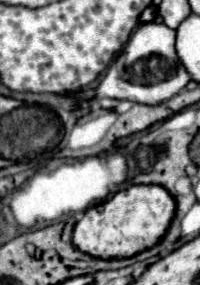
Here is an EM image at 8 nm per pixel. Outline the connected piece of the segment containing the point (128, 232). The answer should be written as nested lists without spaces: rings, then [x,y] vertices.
[[[130,185],[114,197],[90,207],[74,227],[74,245],[100,259],[124,259],[154,247],[168,231],[176,211],[174,197],[160,185]]]

